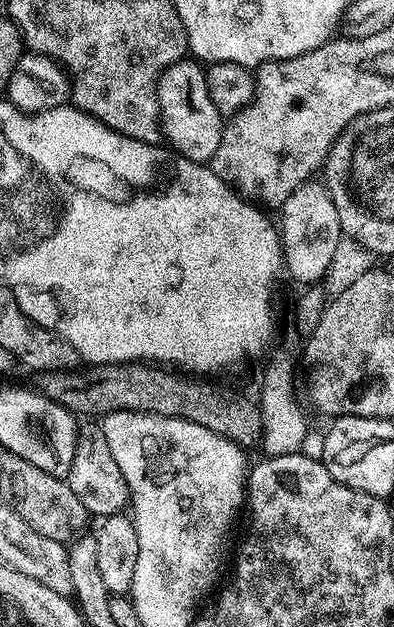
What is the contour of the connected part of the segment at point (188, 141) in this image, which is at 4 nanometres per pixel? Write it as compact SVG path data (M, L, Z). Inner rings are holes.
M182 59L163 71L157 80L157 98L161 112L161 131L164 140L170 141L182 157L198 163L212 162L215 147L223 128L223 118L215 111L215 103L207 92L205 69L196 60Z

